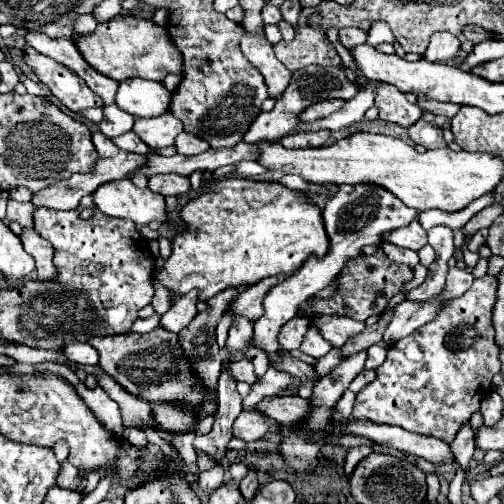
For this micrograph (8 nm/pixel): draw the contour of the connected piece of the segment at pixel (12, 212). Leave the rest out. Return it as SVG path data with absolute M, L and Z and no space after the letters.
M8 200L8 220L16 220L20 222L20 226L28 228L32 226L32 214L34 214L34 206L30 202L16 202L16 200Z

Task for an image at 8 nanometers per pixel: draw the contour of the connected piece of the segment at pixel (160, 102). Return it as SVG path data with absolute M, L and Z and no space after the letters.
M132 78L120 82L116 94L116 106L132 114L134 118L152 118L168 110L170 96L172 94L160 82Z

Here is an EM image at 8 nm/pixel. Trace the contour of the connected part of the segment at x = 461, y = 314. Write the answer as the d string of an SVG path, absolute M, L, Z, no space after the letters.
M486 274L474 280L472 288L456 300L448 300L432 322L424 324L420 330L416 330L416 334L402 338L400 342L396 342L396 346L388 348L386 362L376 370L378 378L356 396L352 414L354 420L400 426L408 432L434 436L450 444L458 434L458 430L470 420L470 416L480 410L480 402L492 390L492 376L500 372L498 346L494 342L494 328L492 328L492 308L496 302L496 288L498 288L498 278L494 276Z

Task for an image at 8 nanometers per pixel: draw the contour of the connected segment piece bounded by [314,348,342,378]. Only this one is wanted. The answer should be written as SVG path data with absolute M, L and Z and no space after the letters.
M332 348L332 352L328 352L326 356L322 356L322 358L316 360L316 364L314 364L316 376L324 378L324 376L326 376L330 370L334 370L340 362L342 362L342 358L340 358L340 350L338 350L338 348Z

